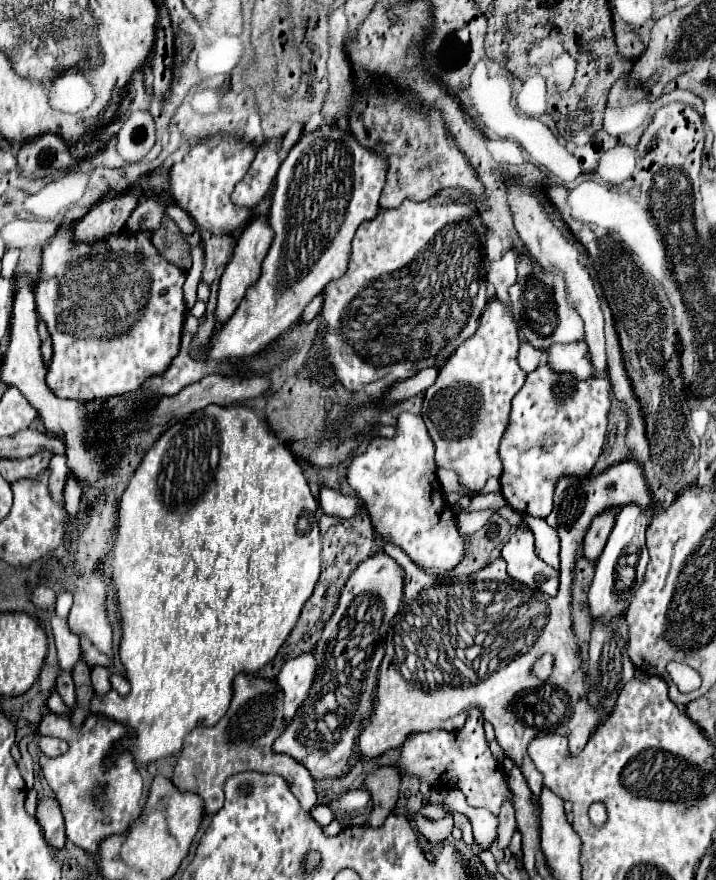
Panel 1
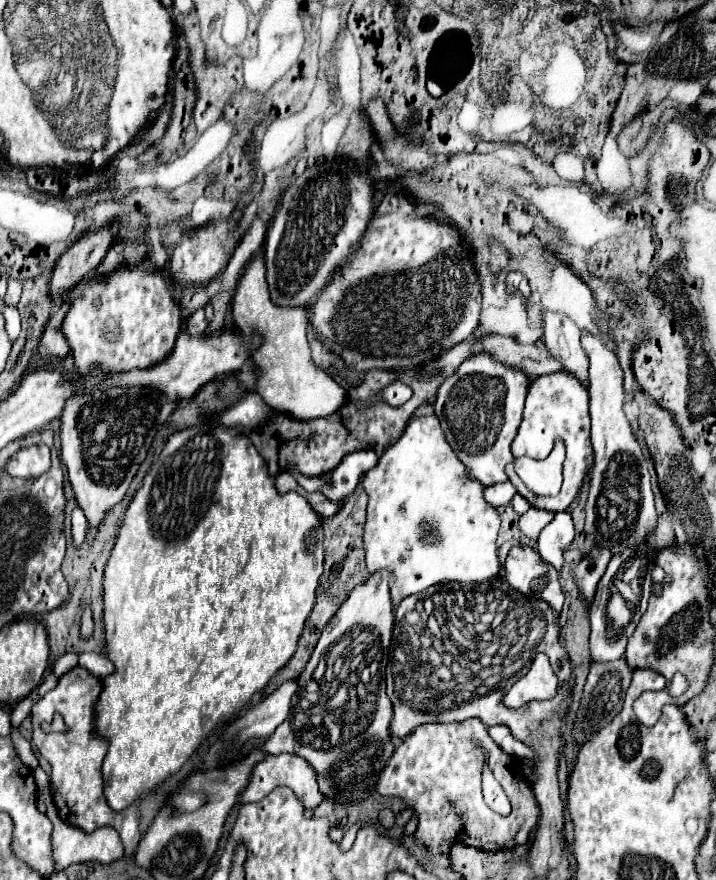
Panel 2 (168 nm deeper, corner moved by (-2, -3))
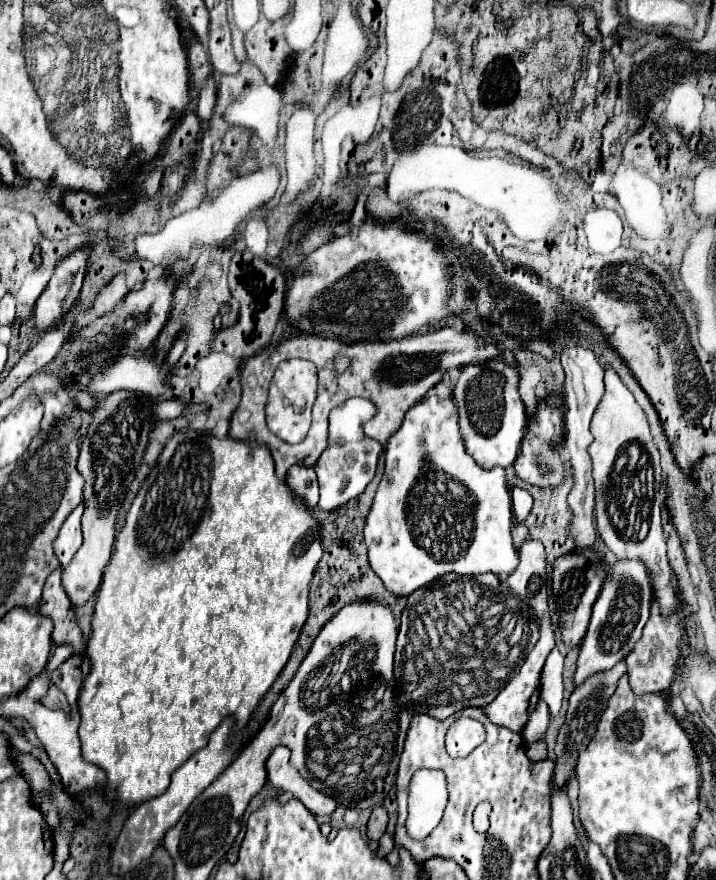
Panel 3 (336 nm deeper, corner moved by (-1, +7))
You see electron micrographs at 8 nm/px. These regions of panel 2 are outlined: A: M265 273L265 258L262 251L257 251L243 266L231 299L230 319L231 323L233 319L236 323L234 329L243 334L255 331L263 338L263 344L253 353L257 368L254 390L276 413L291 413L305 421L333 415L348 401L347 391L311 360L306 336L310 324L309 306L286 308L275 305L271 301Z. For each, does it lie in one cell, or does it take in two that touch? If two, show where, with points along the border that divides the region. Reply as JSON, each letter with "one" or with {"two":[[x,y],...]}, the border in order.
{"A":"one"}

